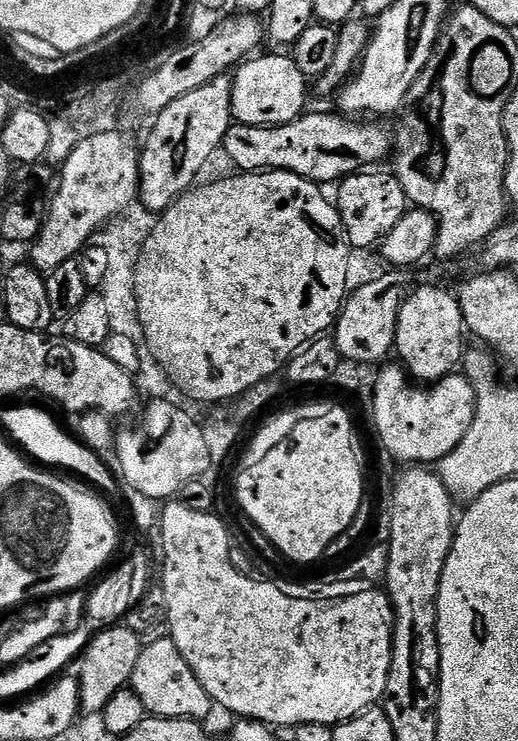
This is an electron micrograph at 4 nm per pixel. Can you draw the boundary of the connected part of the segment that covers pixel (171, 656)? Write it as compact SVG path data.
M171 638L156 640L145 647L138 656L138 666L130 669L130 687L142 698L145 713L165 716L175 720L207 721L207 716L214 711L210 694L198 682L194 670L182 658L178 646Z

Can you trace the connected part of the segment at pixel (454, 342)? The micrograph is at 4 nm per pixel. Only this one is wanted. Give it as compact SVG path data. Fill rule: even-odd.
M417 287L404 299L401 312L398 314L396 340L394 352L398 354L399 363L403 365L409 376L417 382L435 382L444 376L453 375L457 371L456 363L461 363L465 355L464 336L464 315L460 309L460 301L455 295L452 296L444 288L421 288Z

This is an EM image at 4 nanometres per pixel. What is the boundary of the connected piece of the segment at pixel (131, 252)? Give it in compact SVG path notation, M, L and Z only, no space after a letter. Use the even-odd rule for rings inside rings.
M132 204L111 224L103 229L104 252L108 255L108 265L104 268L104 285L98 288L99 295L106 302L108 327L118 334L126 334L135 344L144 344L144 327L138 314L138 298L136 297L136 267L140 252L144 249L144 240L154 230L157 213L150 211L143 204Z

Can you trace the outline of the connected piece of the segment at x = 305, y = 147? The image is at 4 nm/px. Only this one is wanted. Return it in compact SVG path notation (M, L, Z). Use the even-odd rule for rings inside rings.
M309 111L307 114L300 116L296 120L291 120L288 124L278 124L274 128L259 128L258 126L250 126L249 124L237 124L233 123L231 128L225 134L224 143L222 145L222 149L233 159L235 162L237 169L241 173L245 172L258 172L261 170L279 170L281 172L293 172L294 174L298 174L302 178L306 178L307 180L312 181L314 184L319 184L321 186L329 186L328 184L335 185L337 182L344 179L346 176L353 175L365 166L376 166L379 160L384 160L393 155L394 152L394 140L392 144L392 136L390 133L387 132L386 129L383 128L383 123L380 122L368 122L372 124L360 124L364 122L357 122L355 119L349 118L347 115L344 114L335 114L336 116L331 116L328 112L312 112Z

